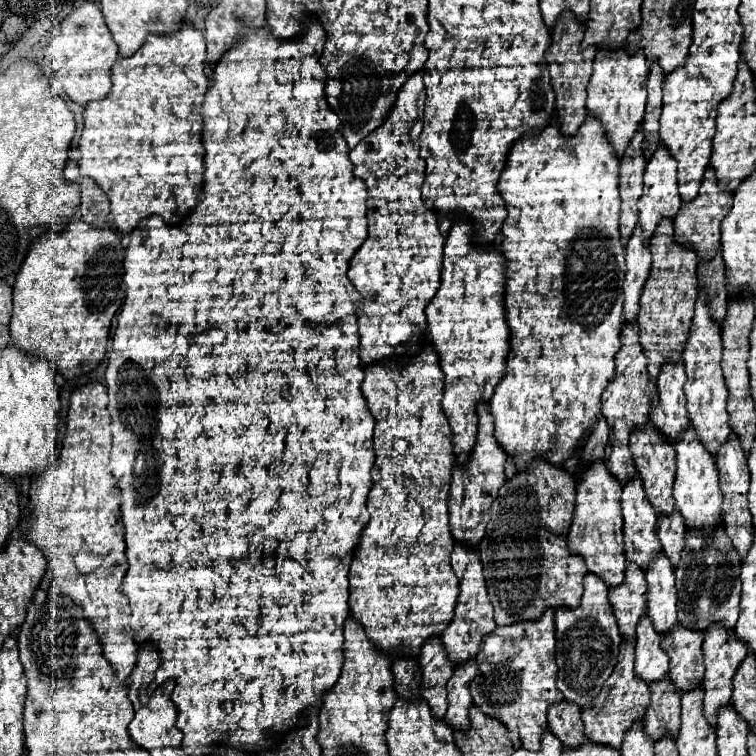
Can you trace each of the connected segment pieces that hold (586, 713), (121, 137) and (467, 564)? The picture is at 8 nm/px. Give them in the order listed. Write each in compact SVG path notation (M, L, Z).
M625 641L619 651L617 667L605 681L605 687L599 693L599 697L595 699L595 707L583 709L581 713L585 723L585 739L591 743L615 745L617 749L621 749L621 737L625 729L629 729L629 725L637 721L637 717L645 717L645 709L649 707L649 697L651 697L649 685L643 683L633 671L633 643Z
M183 23L179 31L171 33L171 35L149 35L147 43L133 55L133 57L119 57L119 61L113 65L113 73L111 73L111 81L113 81L113 91L101 99L101 101L91 101L85 107L85 129L83 135L79 139L79 169L81 175L91 177L109 197L111 201L111 219L113 225L119 233L131 233L133 229L139 227L141 219L151 217L151 215L159 215L167 225L181 225L185 221L185 217L191 215L191 211L195 211L197 203L203 199L203 173L205 173L205 165L203 165L203 141L201 141L201 129L203 129L203 119L201 115L197 115L197 109L201 107L201 99L205 97L205 91L209 89L209 77L205 71L205 37L201 31L197 31L193 25Z
M455 543L453 555L451 555L451 565L453 565L453 573L459 579L461 593L459 593L457 607L455 607L455 617L449 623L449 627L445 629L441 643L447 651L451 665L457 665L461 661L469 661L469 657L475 657L479 653L479 645L481 645L485 635L493 633L495 621L493 621L493 605L489 601L487 585L483 579L483 565L479 561L479 551L473 547L465 547L465 545Z

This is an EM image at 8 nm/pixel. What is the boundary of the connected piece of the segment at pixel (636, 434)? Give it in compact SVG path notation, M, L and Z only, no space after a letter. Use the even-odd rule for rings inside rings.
M647 423L643 429L637 429L631 433L631 455L633 455L633 463L637 467L637 473L643 481L643 489L645 495L649 497L649 503L653 505L653 509L659 515L669 515L675 509L675 501L673 501L673 481L675 481L675 449L673 445L653 429L651 423Z

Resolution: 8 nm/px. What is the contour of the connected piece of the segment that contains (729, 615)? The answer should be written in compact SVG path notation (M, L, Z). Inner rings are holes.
M719 527L711 537L699 537L697 531L685 535L685 549L681 551L681 561L677 567L677 613L679 623L693 631L707 631L713 623L723 623L723 627L733 633L733 627L739 617L741 601L741 557L733 549L725 529Z

